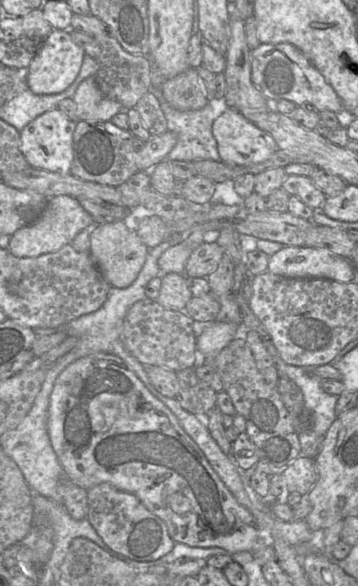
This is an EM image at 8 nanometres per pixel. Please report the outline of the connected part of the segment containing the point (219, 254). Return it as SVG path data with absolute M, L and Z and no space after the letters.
M204 242L190 255L186 262L184 275L192 278L208 277L215 271L224 255L217 242Z

